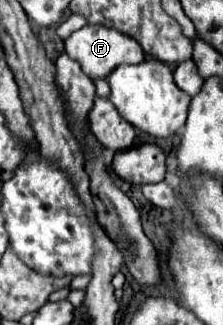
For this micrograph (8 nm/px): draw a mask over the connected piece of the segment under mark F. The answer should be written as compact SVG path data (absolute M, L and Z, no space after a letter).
M99 24L97 26L83 26L81 30L73 32L65 40L65 54L71 56L73 60L77 60L81 64L81 70L87 72L87 76L91 80L107 78L111 74L111 70L117 68L119 64L139 64L145 60L141 46L133 38L127 38L127 34L123 34L123 32L113 30L113 28L105 28Z

